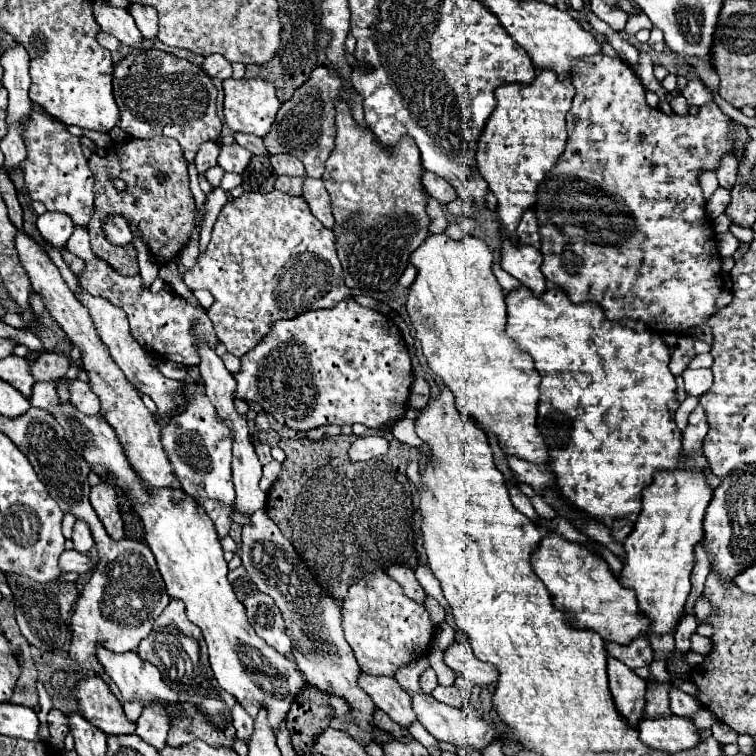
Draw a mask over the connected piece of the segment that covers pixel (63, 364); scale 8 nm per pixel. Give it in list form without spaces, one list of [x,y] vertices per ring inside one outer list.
[[[44,353],[32,363],[30,373],[36,381],[56,381],[56,379],[62,379],[66,375],[68,367],[70,367],[70,363],[64,355]]]

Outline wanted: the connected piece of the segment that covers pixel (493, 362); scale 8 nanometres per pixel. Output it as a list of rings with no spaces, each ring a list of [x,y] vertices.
[[[430,233],[424,243],[410,255],[410,263],[418,269],[418,275],[416,275],[416,281],[412,283],[410,287],[410,295],[408,295],[408,303],[406,303],[406,311],[410,315],[410,321],[416,329],[416,337],[420,339],[422,343],[422,351],[424,351],[424,357],[428,359],[428,367],[442,377],[444,385],[456,395],[456,403],[458,403],[458,409],[462,415],[468,415],[468,417],[474,417],[476,423],[482,427],[482,429],[488,429],[492,433],[498,435],[498,441],[504,449],[504,453],[510,453],[510,455],[518,455],[530,463],[536,463],[536,465],[544,465],[548,463],[548,455],[546,455],[546,445],[542,441],[542,437],[538,435],[538,429],[536,429],[536,417],[538,417],[538,399],[540,399],[540,375],[536,373],[534,369],[534,363],[530,359],[530,355],[524,355],[518,345],[506,335],[504,327],[506,327],[506,305],[504,305],[504,293],[502,293],[502,287],[498,285],[494,273],[492,273],[492,251],[488,249],[486,241],[484,239],[478,239],[478,237],[464,237],[462,241],[454,241],[452,237],[448,237],[446,233]]]

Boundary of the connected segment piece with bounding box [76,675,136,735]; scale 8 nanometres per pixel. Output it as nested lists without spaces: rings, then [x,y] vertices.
[[[94,675],[86,681],[80,681],[76,687],[76,699],[80,703],[80,713],[106,735],[136,731],[136,723],[126,717],[122,703],[114,697],[102,677]]]

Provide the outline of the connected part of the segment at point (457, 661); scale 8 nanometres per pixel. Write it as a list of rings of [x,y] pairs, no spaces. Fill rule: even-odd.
[[[456,639],[448,649],[444,651],[444,663],[456,671],[456,675],[465,680],[472,681],[476,685],[488,685],[496,681],[494,669],[488,663],[482,663],[476,659],[470,643],[464,639]]]

